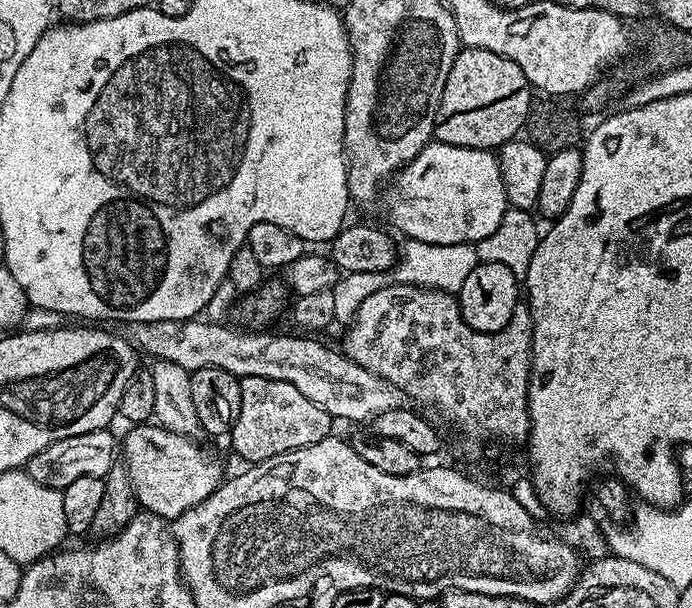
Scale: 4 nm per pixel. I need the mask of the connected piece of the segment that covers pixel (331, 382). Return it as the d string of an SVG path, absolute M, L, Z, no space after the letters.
M193 318L183 322L125 323L122 335L133 348L156 360L174 362L189 374L213 368L226 370L241 378L274 378L278 382L290 382L294 390L306 394L314 406L322 406L326 414L340 420L371 421L386 410L405 407L406 397L398 386L370 374L358 362L354 362L343 351L327 348L323 339L312 334L296 336L271 336L268 330L244 330L227 328L224 322L209 322L204 318Z

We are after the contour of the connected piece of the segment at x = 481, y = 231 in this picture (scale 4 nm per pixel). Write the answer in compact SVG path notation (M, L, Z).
M430 142L416 157L401 168L383 189L384 212L401 232L401 237L450 246L474 244L487 238L498 229L502 216L510 207L506 198L506 186L502 182L502 170L495 151L486 148L463 148L439 142Z

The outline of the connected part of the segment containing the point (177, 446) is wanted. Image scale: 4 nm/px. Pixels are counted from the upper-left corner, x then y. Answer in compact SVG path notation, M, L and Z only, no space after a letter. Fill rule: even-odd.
M155 422L137 424L127 430L129 432L125 434L124 440L122 436L122 463L130 474L130 482L134 482L136 503L143 511L153 512L155 516L169 522L177 520L182 514L186 514L186 510L210 498L210 494L214 494L214 490L225 479L226 472L220 469L219 462L212 456L204 457L204 452L196 445L195 439L174 434Z

